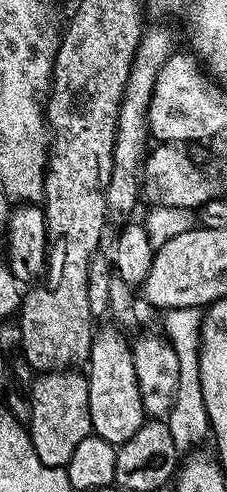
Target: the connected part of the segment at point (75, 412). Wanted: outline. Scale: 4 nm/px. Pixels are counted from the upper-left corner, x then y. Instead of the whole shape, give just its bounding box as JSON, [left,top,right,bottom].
[30,367,93,469]

